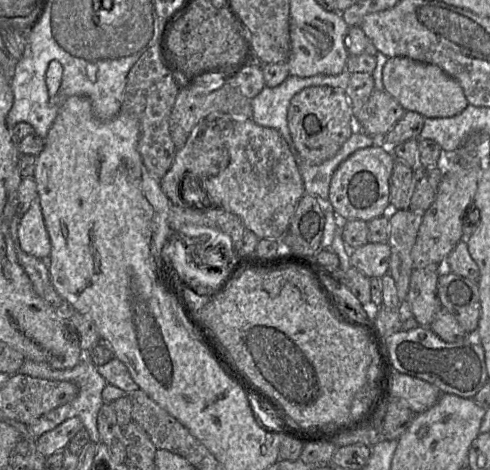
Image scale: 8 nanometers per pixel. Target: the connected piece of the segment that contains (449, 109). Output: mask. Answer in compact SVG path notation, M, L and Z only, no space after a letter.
M407 57L388 58L382 70L384 91L405 111L417 112L425 118L446 118L460 114L468 101L459 83L434 64L417 62Z

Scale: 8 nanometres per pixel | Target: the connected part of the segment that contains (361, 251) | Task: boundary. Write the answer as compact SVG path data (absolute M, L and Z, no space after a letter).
M367 243L355 248L350 256L351 267L368 278L378 278L388 274L391 250L385 243Z

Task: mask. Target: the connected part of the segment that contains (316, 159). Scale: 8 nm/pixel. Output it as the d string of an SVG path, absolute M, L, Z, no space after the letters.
M311 86L295 94L290 101L287 123L297 152L315 165L331 159L353 133L353 107L339 88Z

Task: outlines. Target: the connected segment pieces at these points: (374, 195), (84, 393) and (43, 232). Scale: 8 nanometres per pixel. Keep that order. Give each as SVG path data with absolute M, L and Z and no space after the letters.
M368 147L352 153L335 170L329 188L329 202L335 214L347 220L368 222L391 211L389 179L396 158L382 147Z
M86 358L70 369L54 369L44 362L25 360L17 373L34 378L75 383L78 393L70 402L75 417L81 420L90 440L100 443L97 417L104 404L101 393L108 382L99 374L97 367Z
M38 199L34 200L28 211L21 216L17 235L24 252L42 260L48 259L51 252L51 241Z

